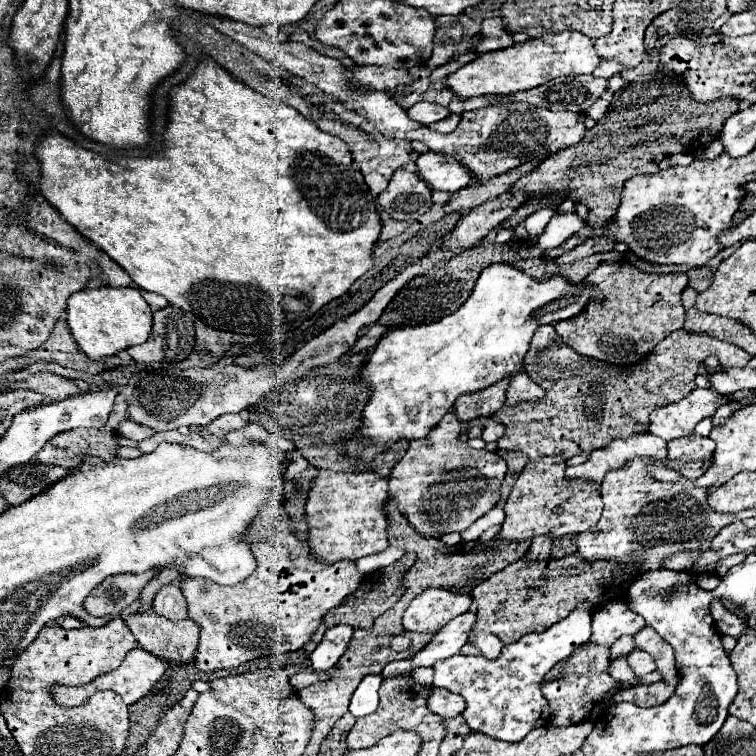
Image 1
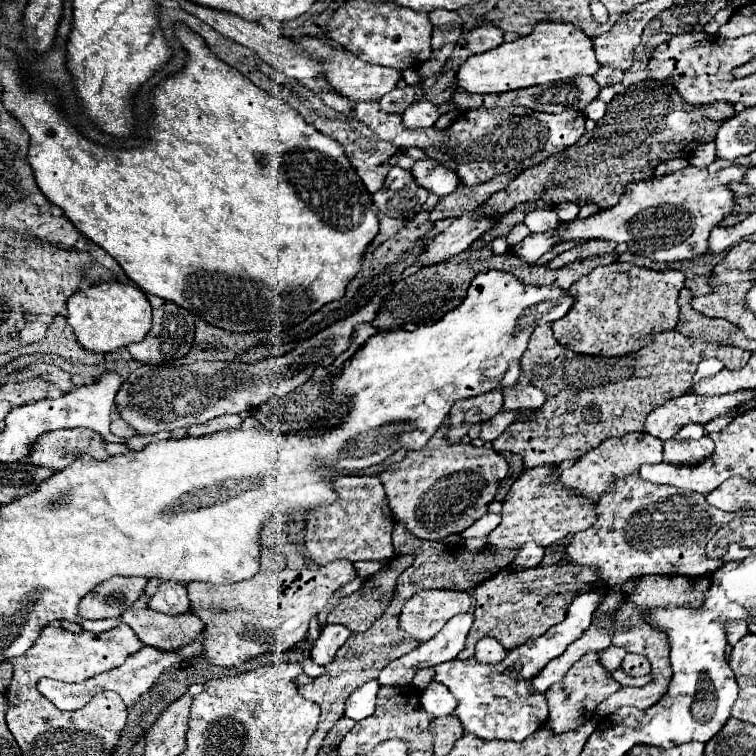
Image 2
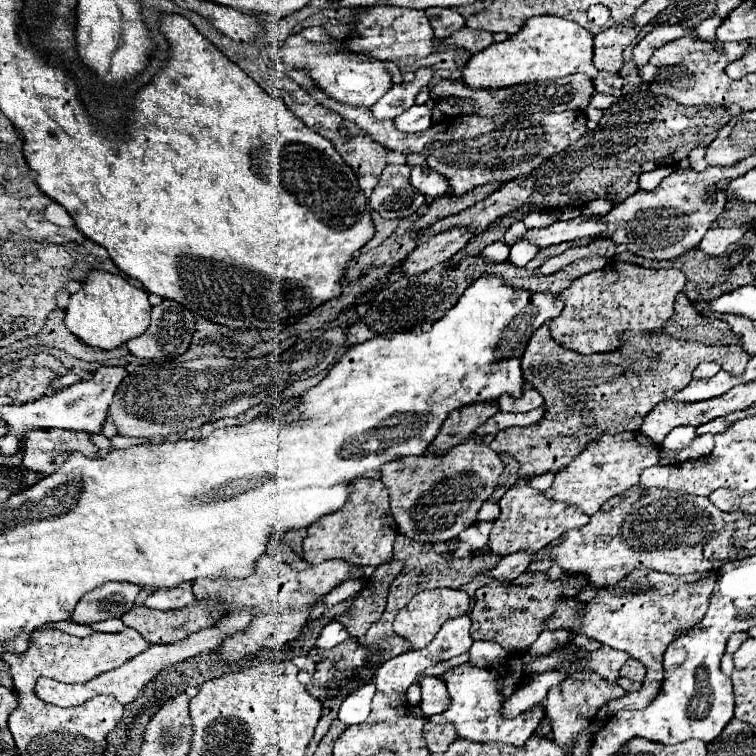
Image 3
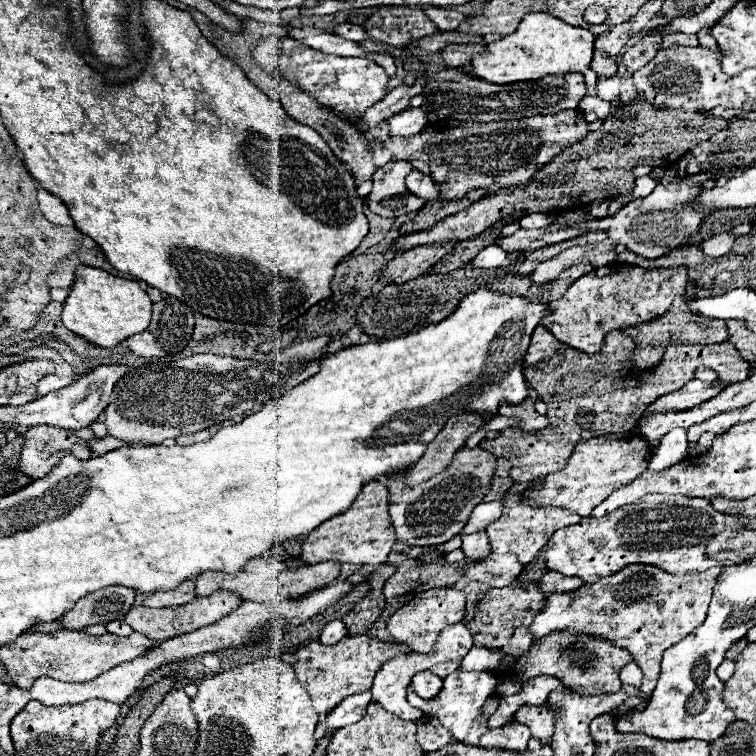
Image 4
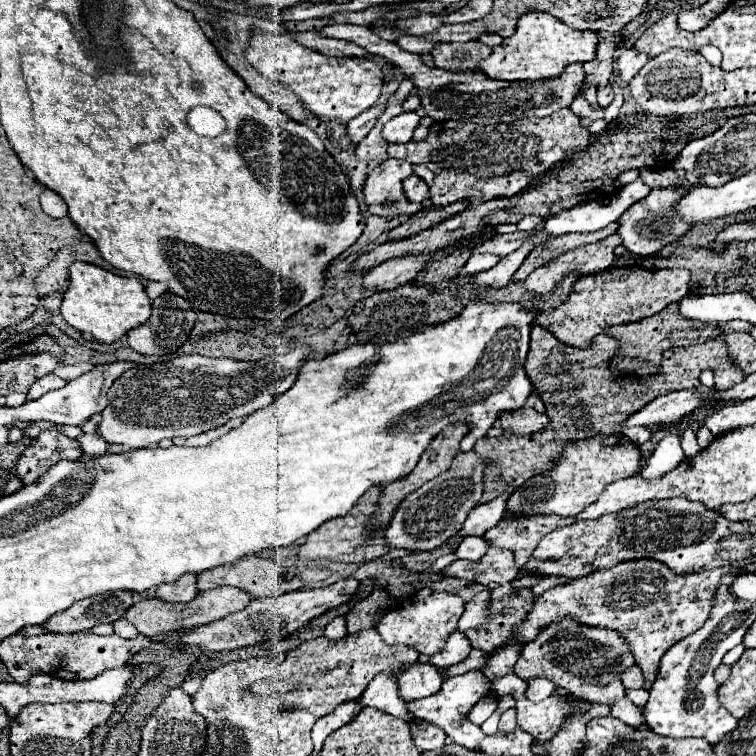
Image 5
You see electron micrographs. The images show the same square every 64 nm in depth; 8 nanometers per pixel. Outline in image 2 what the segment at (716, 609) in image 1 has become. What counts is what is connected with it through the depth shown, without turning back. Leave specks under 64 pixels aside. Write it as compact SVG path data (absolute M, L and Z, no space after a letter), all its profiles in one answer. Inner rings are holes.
M736 622L736 624L732 624L732 626L726 628L726 636L728 636L728 644L730 646L736 646L746 634L748 634L746 622Z

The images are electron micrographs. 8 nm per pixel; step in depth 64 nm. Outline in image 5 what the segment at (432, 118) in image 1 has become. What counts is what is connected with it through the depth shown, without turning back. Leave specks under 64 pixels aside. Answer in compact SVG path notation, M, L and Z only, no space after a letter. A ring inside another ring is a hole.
M402 112L396 118L386 122L386 126L382 128L382 138L388 144L406 144L410 142L418 122L420 122L420 116L416 112Z

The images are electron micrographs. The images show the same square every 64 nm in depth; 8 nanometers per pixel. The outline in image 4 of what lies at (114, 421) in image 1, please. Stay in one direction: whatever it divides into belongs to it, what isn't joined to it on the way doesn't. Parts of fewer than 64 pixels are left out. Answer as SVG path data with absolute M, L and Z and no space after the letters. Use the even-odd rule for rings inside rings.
M34 426L26 432L24 438L26 442L22 448L18 468L28 478L46 476L66 454L72 454L80 460L90 458L90 450L86 442L62 428Z

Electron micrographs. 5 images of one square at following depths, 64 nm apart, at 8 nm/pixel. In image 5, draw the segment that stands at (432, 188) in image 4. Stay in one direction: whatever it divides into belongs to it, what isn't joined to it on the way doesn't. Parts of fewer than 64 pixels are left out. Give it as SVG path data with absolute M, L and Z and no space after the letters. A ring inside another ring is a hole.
M412 174L408 180L404 180L404 196L408 196L412 202L422 204L428 200L428 186L416 174Z

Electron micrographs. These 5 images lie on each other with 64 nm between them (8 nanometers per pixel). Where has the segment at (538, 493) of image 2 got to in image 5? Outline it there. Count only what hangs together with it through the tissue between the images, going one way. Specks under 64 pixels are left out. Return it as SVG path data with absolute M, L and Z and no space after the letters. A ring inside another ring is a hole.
M506 516L484 536L490 538L494 546L510 550L514 554L518 568L522 568L548 532L568 526L572 522L574 518L562 516L528 516L520 520L512 520Z

